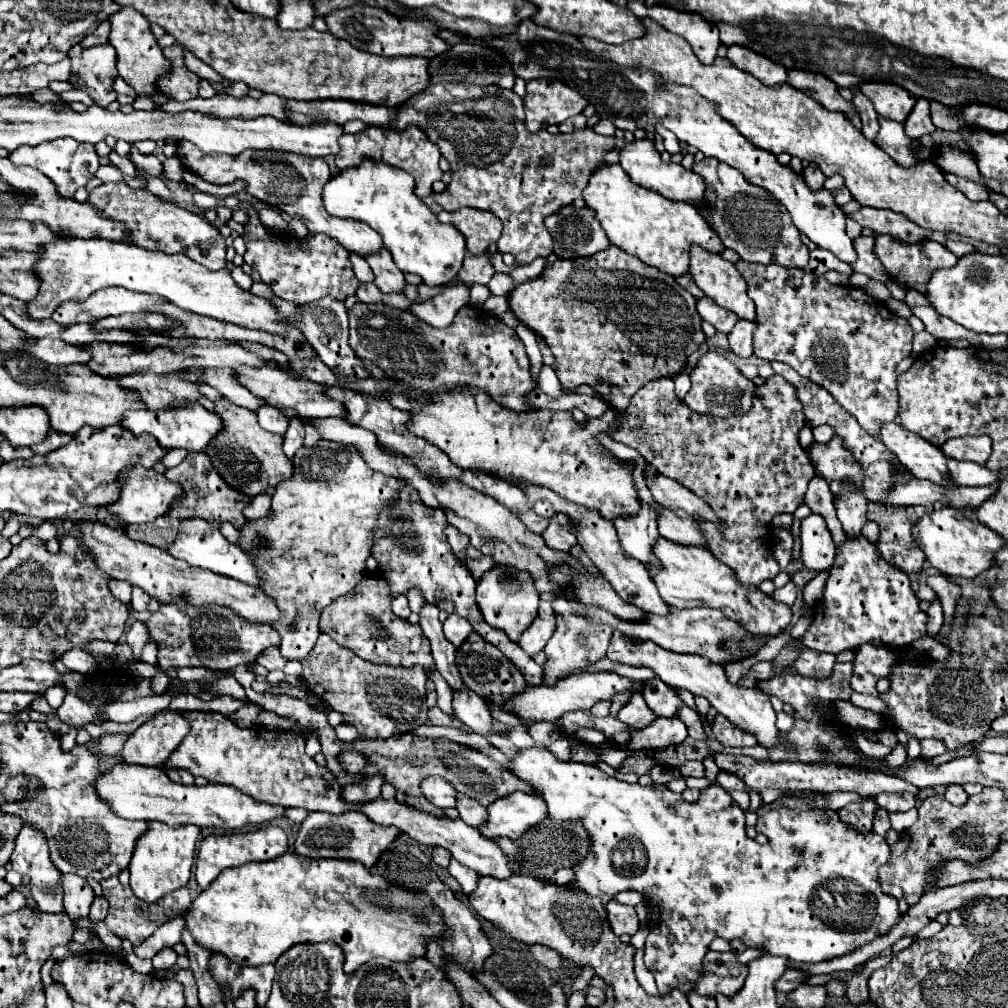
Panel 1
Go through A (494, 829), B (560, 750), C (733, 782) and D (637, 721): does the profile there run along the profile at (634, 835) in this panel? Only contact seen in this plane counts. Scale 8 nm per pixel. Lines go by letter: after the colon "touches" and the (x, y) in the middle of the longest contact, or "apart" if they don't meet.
A: touches (542, 798)
B: touches (555, 756)
C: touches (721, 786)
D: apart

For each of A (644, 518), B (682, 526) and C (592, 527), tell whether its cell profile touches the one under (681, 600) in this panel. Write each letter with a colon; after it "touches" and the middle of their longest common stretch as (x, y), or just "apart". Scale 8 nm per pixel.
A: touches (656, 556)
B: touches (682, 543)
C: touches (657, 588)

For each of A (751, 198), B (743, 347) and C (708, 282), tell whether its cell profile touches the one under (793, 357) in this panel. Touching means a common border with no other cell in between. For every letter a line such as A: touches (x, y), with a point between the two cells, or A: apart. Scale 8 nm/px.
A: touches (771, 263)
B: touches (753, 338)
C: touches (746, 290)

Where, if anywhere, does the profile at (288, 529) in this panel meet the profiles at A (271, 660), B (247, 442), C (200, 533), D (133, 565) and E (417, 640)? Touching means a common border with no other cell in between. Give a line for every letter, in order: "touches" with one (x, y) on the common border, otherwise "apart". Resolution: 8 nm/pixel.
A: touches (281, 654)
B: touches (291, 473)
C: touches (261, 577)
D: touches (275, 603)
E: touches (345, 594)

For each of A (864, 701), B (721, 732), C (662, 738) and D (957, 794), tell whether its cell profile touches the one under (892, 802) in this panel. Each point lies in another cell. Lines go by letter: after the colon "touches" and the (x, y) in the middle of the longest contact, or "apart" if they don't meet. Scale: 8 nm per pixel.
A: apart
B: apart
C: apart
D: apart

